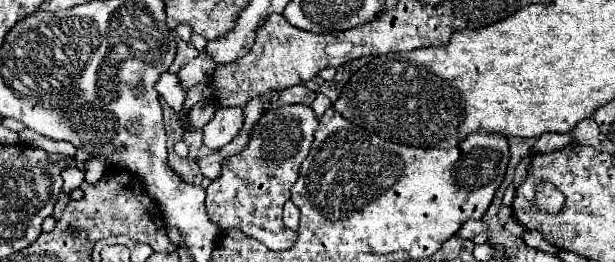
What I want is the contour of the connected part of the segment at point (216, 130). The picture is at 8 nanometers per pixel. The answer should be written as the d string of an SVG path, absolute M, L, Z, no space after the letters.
M218 108L212 120L204 126L204 144L212 150L220 150L230 144L244 124L242 108Z

